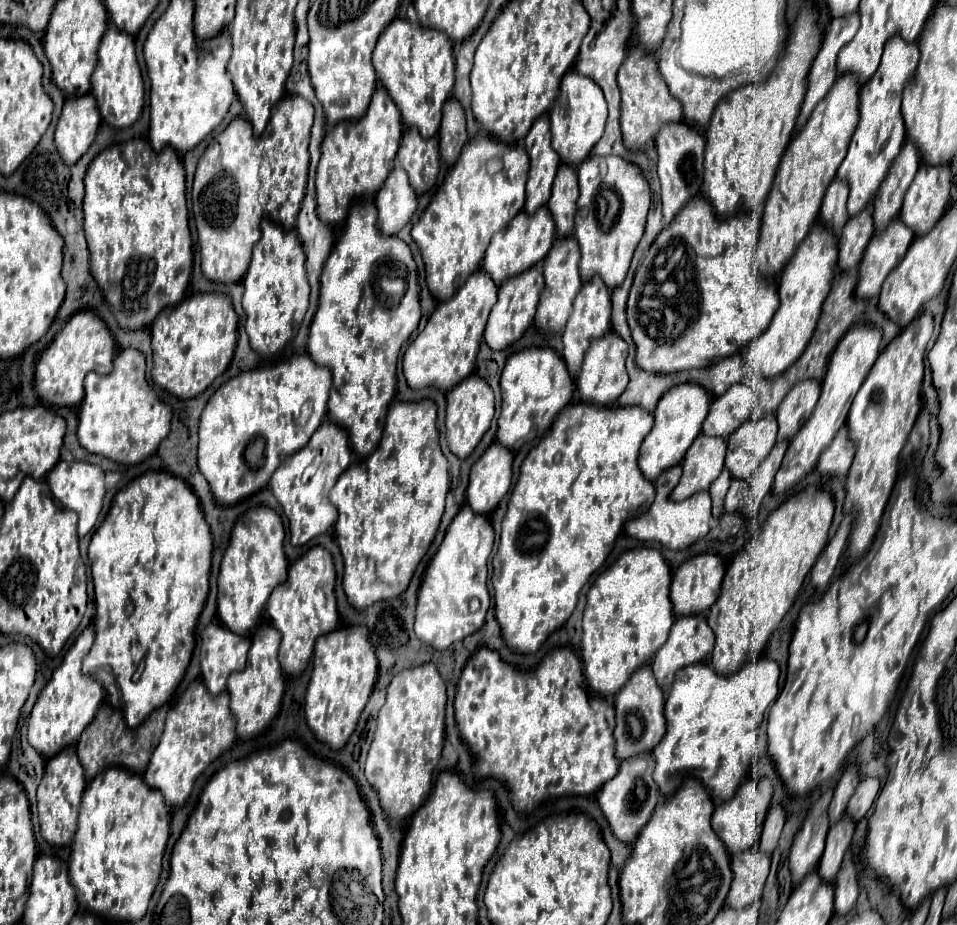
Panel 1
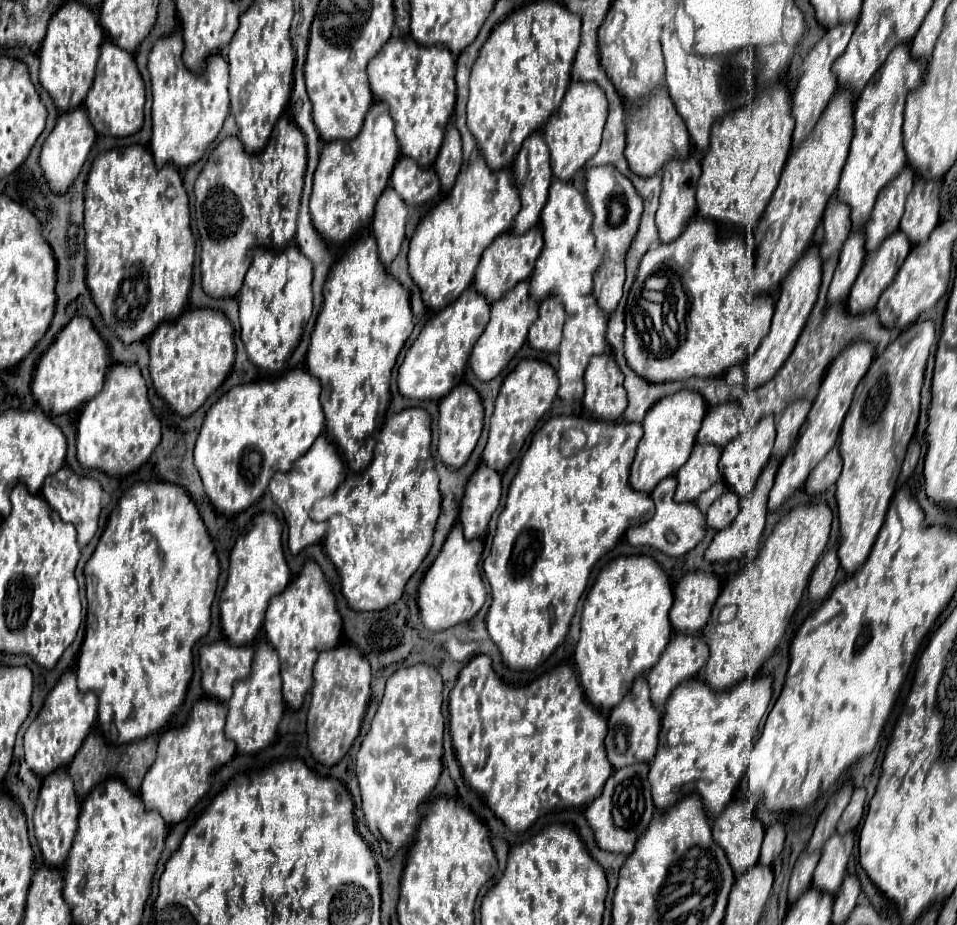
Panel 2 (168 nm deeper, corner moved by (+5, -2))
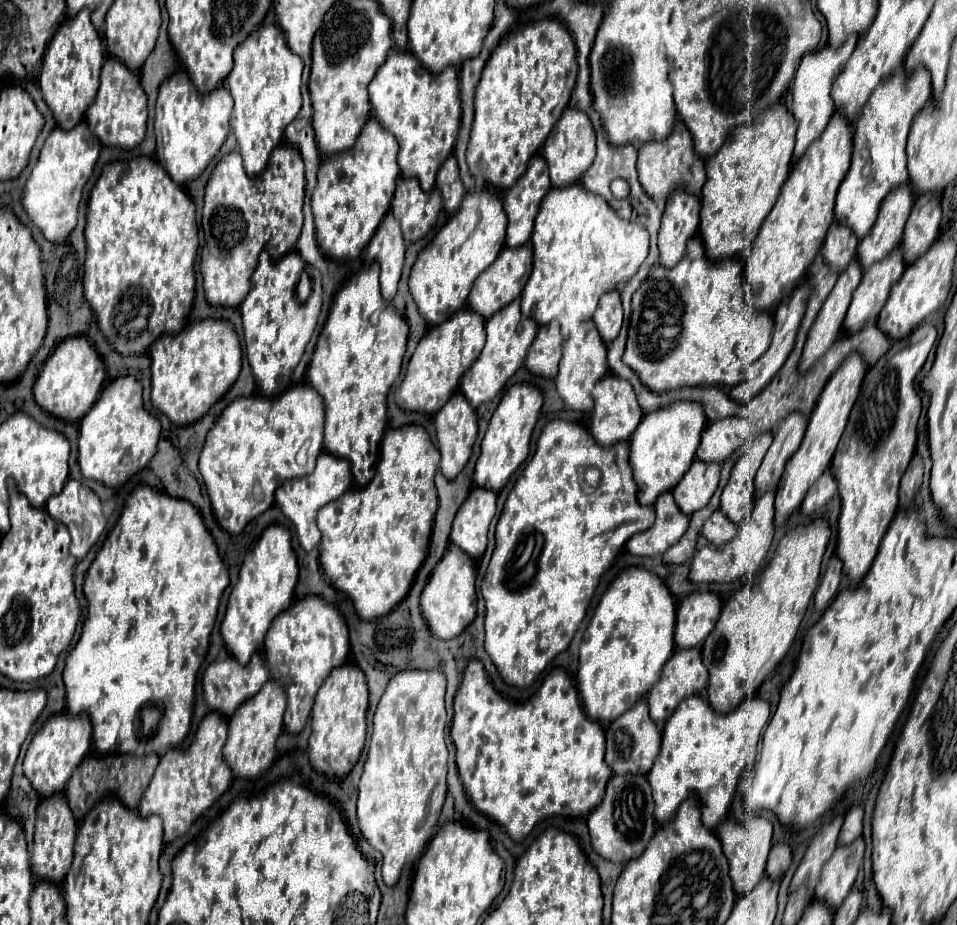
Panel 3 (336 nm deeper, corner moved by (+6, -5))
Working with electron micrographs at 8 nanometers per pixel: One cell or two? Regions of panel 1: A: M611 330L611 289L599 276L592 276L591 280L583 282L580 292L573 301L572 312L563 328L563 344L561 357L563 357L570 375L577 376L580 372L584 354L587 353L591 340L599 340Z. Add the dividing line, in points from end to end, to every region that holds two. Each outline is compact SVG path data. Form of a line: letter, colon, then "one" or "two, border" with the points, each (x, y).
A: one

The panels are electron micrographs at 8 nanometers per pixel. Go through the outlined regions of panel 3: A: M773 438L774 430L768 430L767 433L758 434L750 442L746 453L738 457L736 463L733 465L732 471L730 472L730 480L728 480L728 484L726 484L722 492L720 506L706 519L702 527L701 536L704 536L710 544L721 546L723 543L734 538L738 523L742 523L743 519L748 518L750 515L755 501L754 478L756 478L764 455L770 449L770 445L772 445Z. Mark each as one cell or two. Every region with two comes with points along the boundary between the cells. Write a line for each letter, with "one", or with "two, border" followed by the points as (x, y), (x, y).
A: two, border (719, 507), (727, 517), (736, 525)

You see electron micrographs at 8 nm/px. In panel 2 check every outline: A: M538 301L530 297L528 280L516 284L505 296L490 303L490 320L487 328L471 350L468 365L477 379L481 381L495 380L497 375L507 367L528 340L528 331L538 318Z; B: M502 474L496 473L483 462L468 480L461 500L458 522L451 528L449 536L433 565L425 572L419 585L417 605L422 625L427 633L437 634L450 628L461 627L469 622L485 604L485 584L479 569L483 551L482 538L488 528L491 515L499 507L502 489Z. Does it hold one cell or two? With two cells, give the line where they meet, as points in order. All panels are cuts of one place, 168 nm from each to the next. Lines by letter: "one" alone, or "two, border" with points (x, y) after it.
A: one
B: two, border (457, 522), (460, 524), (462, 533), (467, 540), (481, 538)

